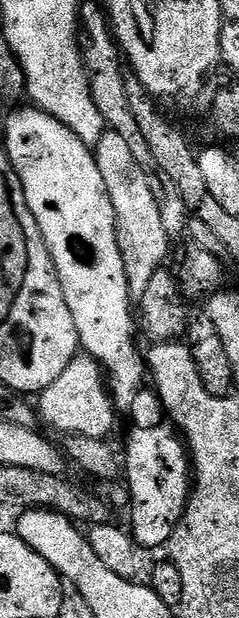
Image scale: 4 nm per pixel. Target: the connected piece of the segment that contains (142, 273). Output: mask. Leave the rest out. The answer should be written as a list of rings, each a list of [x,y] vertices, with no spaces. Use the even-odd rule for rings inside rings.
[[[111,130],[105,132],[94,149],[98,170],[102,170],[102,182],[106,182],[106,190],[114,206],[116,237],[126,266],[128,292],[133,301],[138,302],[146,294],[146,286],[157,270],[165,267],[170,237],[166,234],[166,226],[162,226],[162,214],[158,210],[149,173],[144,173],[139,158],[132,152],[135,152],[134,146],[126,142],[122,134]]]

